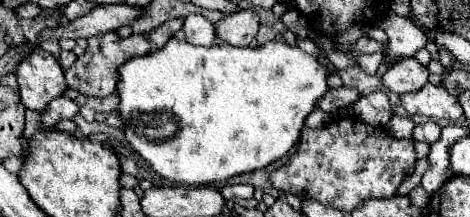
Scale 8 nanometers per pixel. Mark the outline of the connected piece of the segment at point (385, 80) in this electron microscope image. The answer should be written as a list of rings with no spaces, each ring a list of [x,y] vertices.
[[[402,59],[382,75],[382,85],[398,95],[418,91],[428,81],[428,69],[416,59]]]

